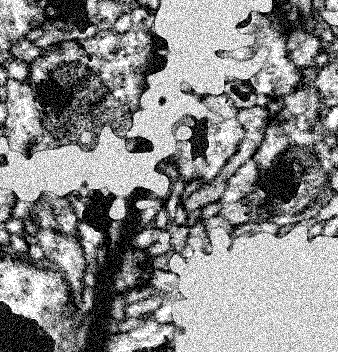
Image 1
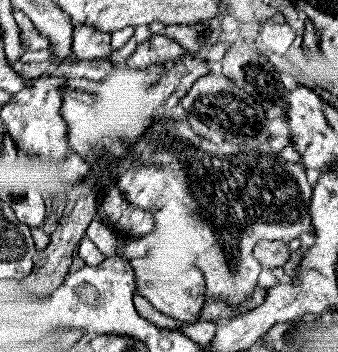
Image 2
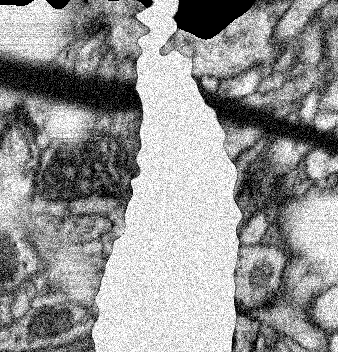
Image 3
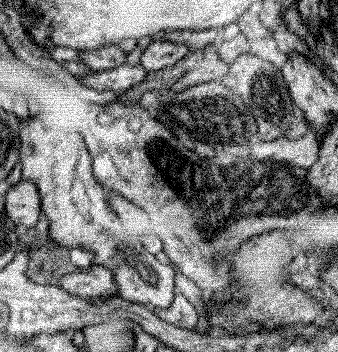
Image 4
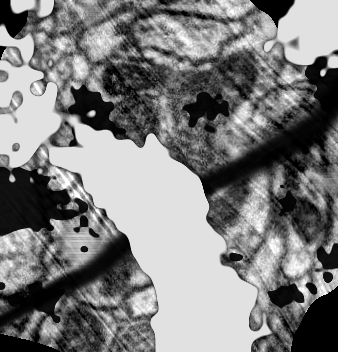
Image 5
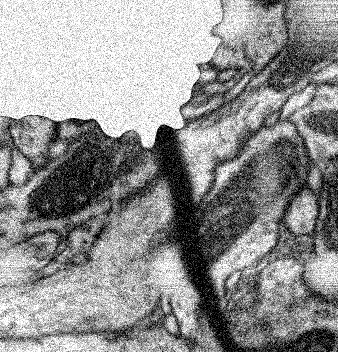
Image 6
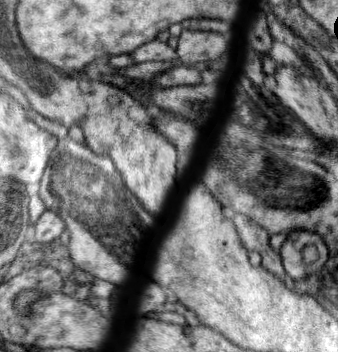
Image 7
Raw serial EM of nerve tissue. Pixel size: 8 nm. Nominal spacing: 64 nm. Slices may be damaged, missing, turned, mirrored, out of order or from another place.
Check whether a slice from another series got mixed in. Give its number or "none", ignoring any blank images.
1

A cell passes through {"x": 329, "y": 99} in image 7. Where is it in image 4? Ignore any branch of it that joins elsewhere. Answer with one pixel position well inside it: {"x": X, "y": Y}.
{"x": 333, "y": 174}

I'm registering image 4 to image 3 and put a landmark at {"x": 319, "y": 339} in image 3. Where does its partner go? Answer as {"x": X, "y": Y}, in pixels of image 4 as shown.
{"x": 8, "y": 345}

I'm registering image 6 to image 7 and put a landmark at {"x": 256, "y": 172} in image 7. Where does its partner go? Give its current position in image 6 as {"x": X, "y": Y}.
{"x": 83, "y": 177}

